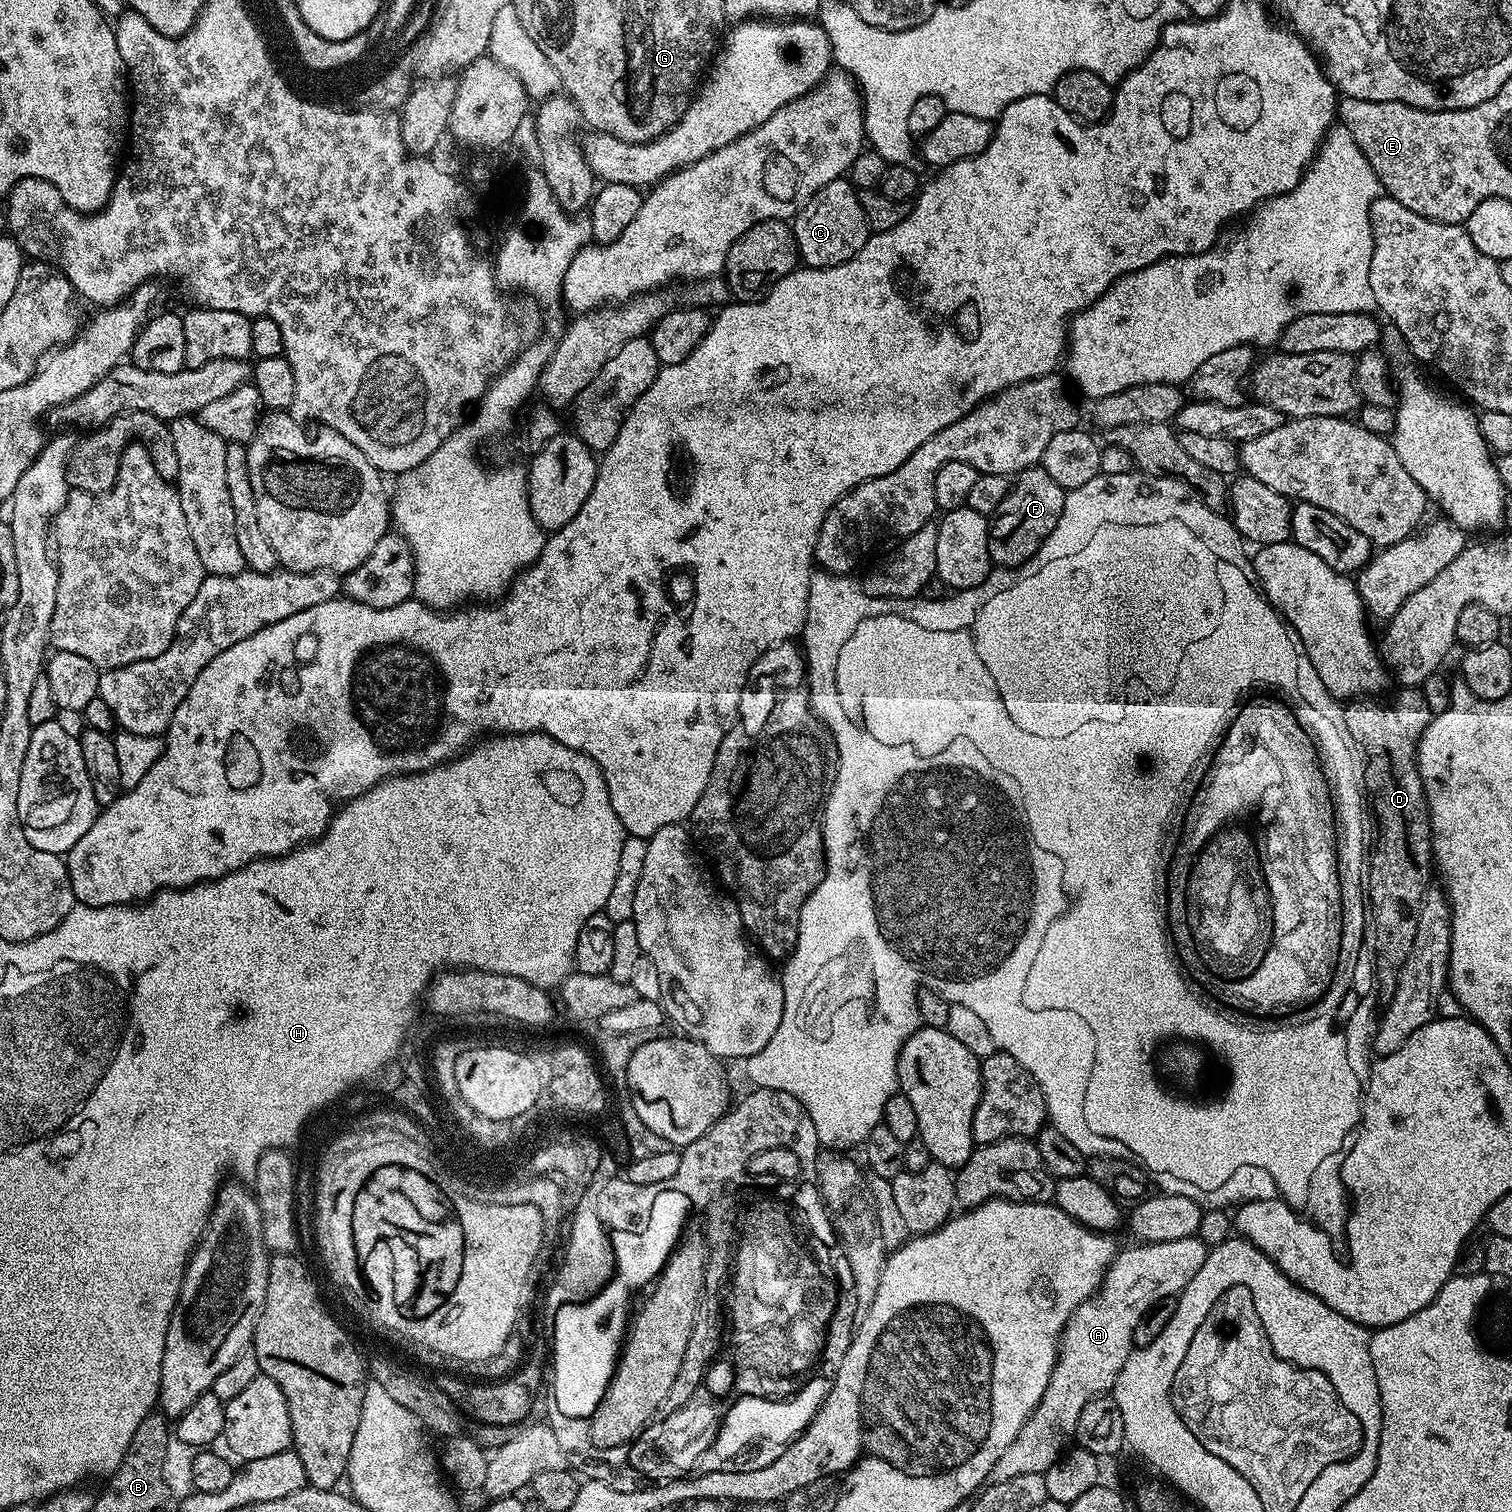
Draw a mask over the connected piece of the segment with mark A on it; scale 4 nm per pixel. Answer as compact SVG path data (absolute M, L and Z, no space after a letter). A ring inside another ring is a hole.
M1198 1236L1170 1239L1166 1243L1142 1242L1134 1246L1125 1252L1124 1249L1117 1251L1095 1296L1082 1302L1066 1322L1050 1382L1038 1406L1028 1415L1022 1430L1018 1430L1018 1438L1014 1438L1014 1442L1006 1446L1002 1458L994 1462L994 1470L988 1475L991 1483L1006 1482L1022 1474L1043 1474L1061 1458L1076 1435L1082 1406L1096 1396L1111 1393L1114 1388L1123 1363L1134 1349L1132 1335L1139 1319L1154 1302L1181 1293L1202 1268L1209 1253L1208 1246Z

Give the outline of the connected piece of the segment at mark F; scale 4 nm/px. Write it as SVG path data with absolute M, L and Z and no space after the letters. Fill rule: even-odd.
M1043 466L1017 472L988 525L988 549L993 565L1019 568L1044 545L1045 538L1062 518L1066 490L1046 474Z

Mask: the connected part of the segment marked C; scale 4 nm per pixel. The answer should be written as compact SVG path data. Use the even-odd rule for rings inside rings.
M848 178L826 182L826 186L818 190L818 194L805 202L804 207L791 221L791 226L799 259L809 268L838 266L854 258L854 254L858 254L858 250L862 250L862 246L870 238L860 192Z

